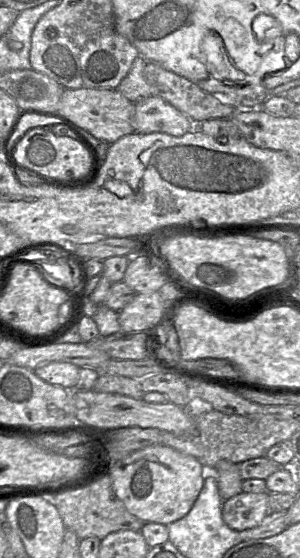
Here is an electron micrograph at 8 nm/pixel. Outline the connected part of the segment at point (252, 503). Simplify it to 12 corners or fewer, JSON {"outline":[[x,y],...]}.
{"outline":[[241,492],[223,502],[222,517],[241,532],[269,514],[269,492]]}

